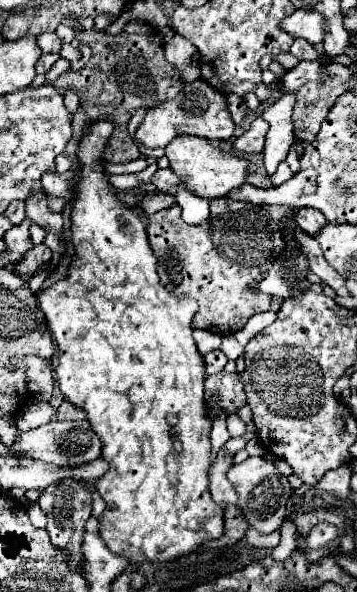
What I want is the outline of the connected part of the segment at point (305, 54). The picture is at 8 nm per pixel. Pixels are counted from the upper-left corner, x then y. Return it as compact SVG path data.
M303 38L295 39L289 51L300 61L318 59L322 62L325 59L325 56L319 55L314 47Z

